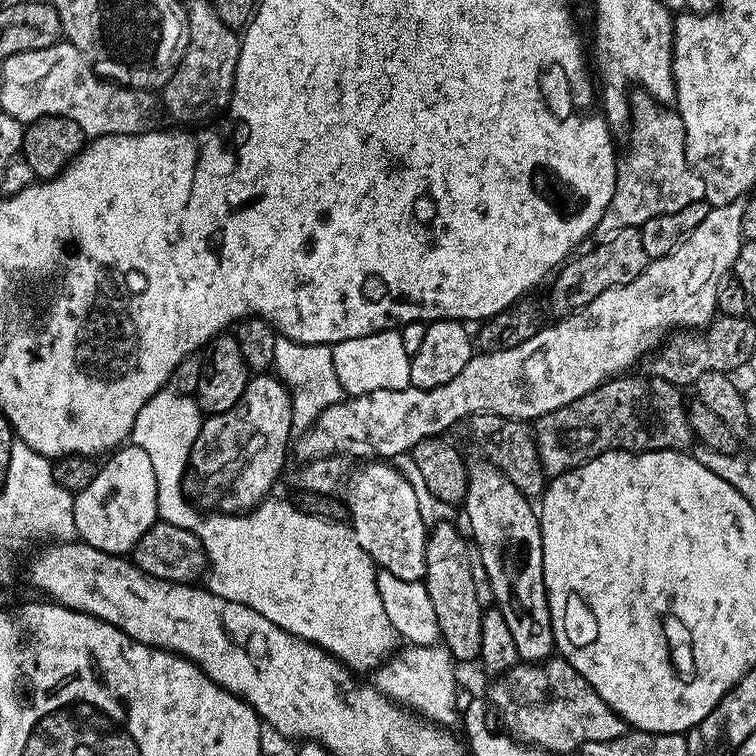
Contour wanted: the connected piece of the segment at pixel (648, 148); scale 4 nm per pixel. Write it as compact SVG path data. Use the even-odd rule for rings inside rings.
M637 91L630 100L630 127L626 139L628 145L622 148L618 156L616 185L610 206L606 206L594 233L595 239L600 242L610 240L616 232L626 230L627 227L639 228L650 218L658 218L658 214L674 214L674 210L682 210L682 206L690 206L704 199L702 178L690 167L686 158L684 123L679 112L661 104L646 92Z

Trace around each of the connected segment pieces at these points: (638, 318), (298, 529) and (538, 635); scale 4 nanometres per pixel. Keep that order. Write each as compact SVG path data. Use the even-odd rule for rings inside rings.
M743 199L726 206L709 207L706 218L694 226L691 234L669 256L651 261L645 271L628 285L606 290L584 308L552 322L556 324L549 328L548 325L541 327L534 338L518 346L501 352L473 354L470 362L462 366L462 371L442 386L374 390L365 396L353 396L322 410L319 418L295 437L294 456L296 452L300 462L308 462L327 460L333 454L340 454L336 452L344 451L352 456L368 456L364 458L395 458L411 453L412 448L427 436L444 436L447 428L454 427L460 419L463 421L478 412L498 414L504 420L535 422L541 416L565 408L570 402L582 398L582 394L593 392L598 385L635 369L632 367L644 355L647 357L653 349L659 347L673 330L703 329L717 315L716 296L725 279L723 276L727 277L731 273L740 245L745 241L742 234L743 209Z
M161 390L154 393L150 402L146 402L146 406L142 406L142 410L136 415L130 440L135 447L146 450L154 468L157 517L170 522L170 526L182 526L182 530L190 530L202 542L204 552L208 555L208 591L218 594L218 598L242 602L242 606L258 610L258 614L274 622L274 626L326 649L347 668L352 669L353 673L371 673L379 668L397 651L398 637L394 626L390 626L390 618L386 618L386 609L378 594L378 566L370 558L370 554L366 554L366 550L358 546L358 538L351 527L347 523L335 524L332 520L311 516L310 513L295 508L288 500L272 500L273 498L264 499L247 514L205 515L195 503L190 502L182 487L184 474L188 471L190 442L198 438L201 423L200 407L192 396L183 396L175 390Z
M480 458L480 461L477 464L474 462L468 464L468 494L464 497L462 501L462 509L464 508L464 512L468 515L468 524L472 527L472 536L471 539L474 541L476 539L476 544L480 547L480 556L478 556L478 563L482 566L486 566L486 575L490 577L490 582L492 583L492 599L494 601L495 607L500 608L502 610L502 614L506 618L506 626L510 626L510 635L514 638L514 646L518 646L518 654L522 658L532 658L532 656L536 652L536 648L549 648L549 650L555 649L556 643L554 642L554 630L552 629L552 619L550 618L550 606L548 605L548 591L546 590L546 586L544 585L544 559L542 558L542 534L540 533L540 518L537 512L537 509L534 507L533 501L529 499L529 497L524 496L522 494L522 490L518 490L518 486L514 486L514 482L510 482L510 478L506 478L506 474L501 472L499 468L496 467L495 464L489 462L487 459Z

